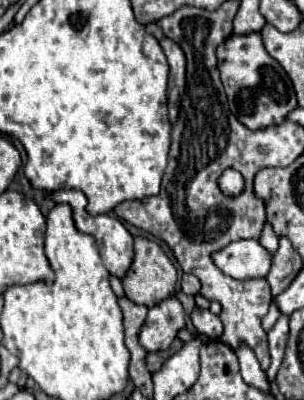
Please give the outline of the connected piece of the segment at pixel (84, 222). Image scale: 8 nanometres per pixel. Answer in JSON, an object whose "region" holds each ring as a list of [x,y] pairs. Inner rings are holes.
{"region":[[[78,189],[54,191],[54,193],[50,193],[50,199],[52,199],[54,203],[66,203],[66,205],[72,207],[76,229],[82,231],[82,233],[88,233],[88,235],[92,235],[92,237],[96,239],[96,245],[98,245],[98,249],[100,249],[100,257],[102,257],[104,267],[106,267],[112,275],[122,277],[122,275],[128,271],[128,267],[130,267],[130,263],[132,263],[132,257],[134,257],[132,235],[128,233],[128,229],[126,229],[116,217],[112,217],[112,215],[96,215],[96,217],[88,215],[88,211],[86,211],[88,199],[86,199],[86,195],[84,195],[82,191],[78,191]]]}

